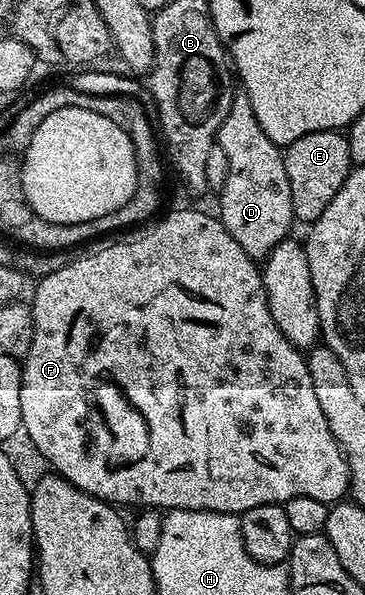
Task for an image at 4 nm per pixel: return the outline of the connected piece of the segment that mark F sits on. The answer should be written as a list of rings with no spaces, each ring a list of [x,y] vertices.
[[[177,209],[174,213],[166,215],[162,221],[154,220],[148,226],[142,237],[137,237],[134,241],[117,241],[106,244],[99,255],[85,255],[83,259],[75,259],[68,267],[63,267],[59,271],[54,271],[52,275],[40,278],[36,282],[37,290],[33,293],[31,308],[33,310],[33,338],[31,339],[31,351],[20,362],[21,367],[21,386],[19,387],[19,407],[21,408],[21,428],[24,436],[29,436],[29,441],[49,460],[48,468],[52,472],[65,477],[77,489],[90,493],[92,497],[97,497],[101,501],[107,501],[114,507],[121,505],[137,505],[136,507],[148,507],[158,511],[168,511],[171,509],[190,509],[191,511],[211,511],[212,513],[232,513],[240,515],[246,513],[251,507],[260,505],[279,505],[299,495],[307,495],[307,499],[319,499],[323,504],[332,506],[342,500],[349,491],[349,468],[345,453],[339,447],[331,427],[327,427],[327,419],[323,419],[323,410],[319,407],[319,399],[315,396],[315,386],[311,384],[311,371],[307,371],[305,362],[306,354],[300,349],[296,349],[279,331],[275,319],[271,319],[271,311],[267,303],[265,294],[265,282],[262,270],[258,262],[231,239],[227,227],[216,216],[209,213],[200,213],[197,209]]]

